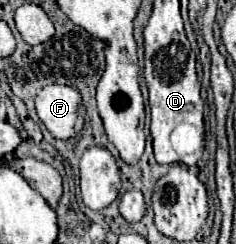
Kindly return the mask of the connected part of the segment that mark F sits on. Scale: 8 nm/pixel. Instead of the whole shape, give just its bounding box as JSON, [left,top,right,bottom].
[36,85,86,139]

